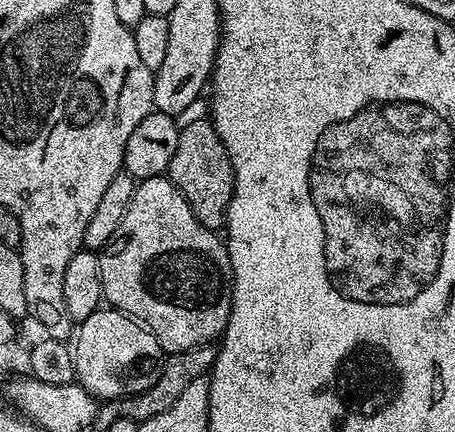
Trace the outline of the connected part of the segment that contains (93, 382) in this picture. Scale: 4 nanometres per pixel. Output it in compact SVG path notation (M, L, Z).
M101 309L79 320L75 332L76 379L97 400L137 395L158 381L162 352L158 341L142 324L115 309Z

